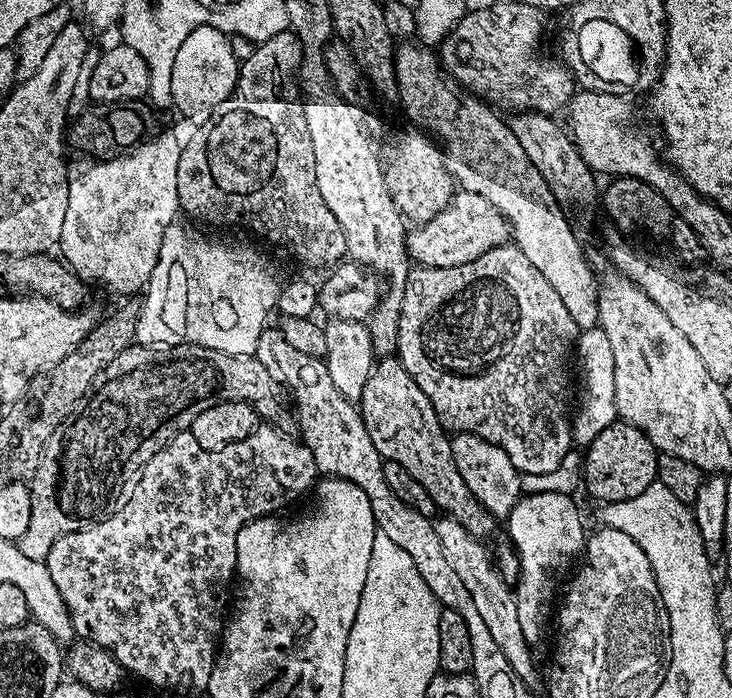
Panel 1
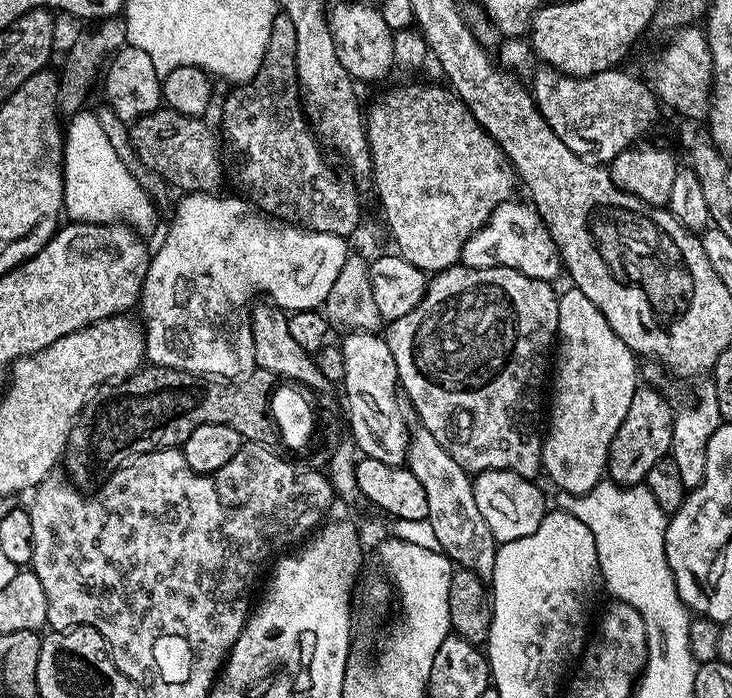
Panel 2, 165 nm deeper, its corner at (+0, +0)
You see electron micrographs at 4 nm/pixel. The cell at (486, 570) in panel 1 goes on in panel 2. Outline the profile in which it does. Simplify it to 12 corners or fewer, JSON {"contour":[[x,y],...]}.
{"contour":[[422,426],[406,466],[453,565],[491,577],[498,541],[473,477]]}

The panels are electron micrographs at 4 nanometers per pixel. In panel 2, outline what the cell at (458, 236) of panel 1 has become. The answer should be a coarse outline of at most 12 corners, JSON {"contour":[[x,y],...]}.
{"contour":[[509,198],[464,243],[466,268],[549,282],[562,261],[531,203]]}

